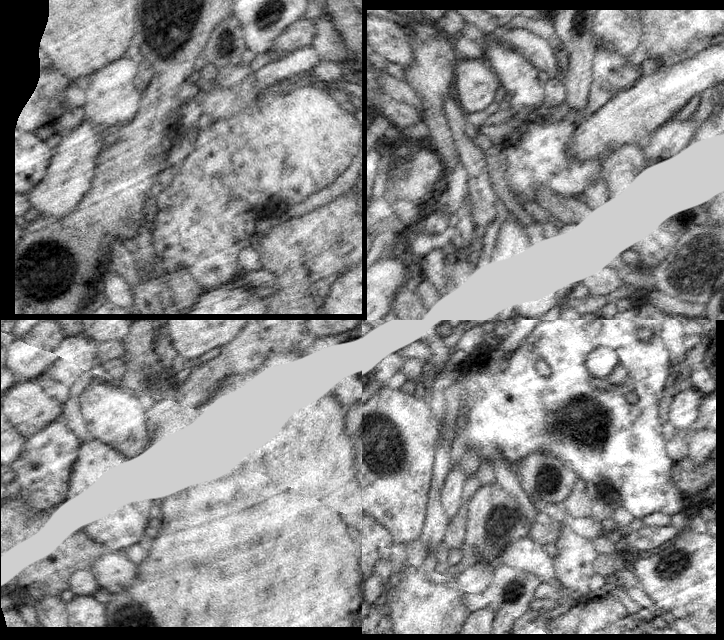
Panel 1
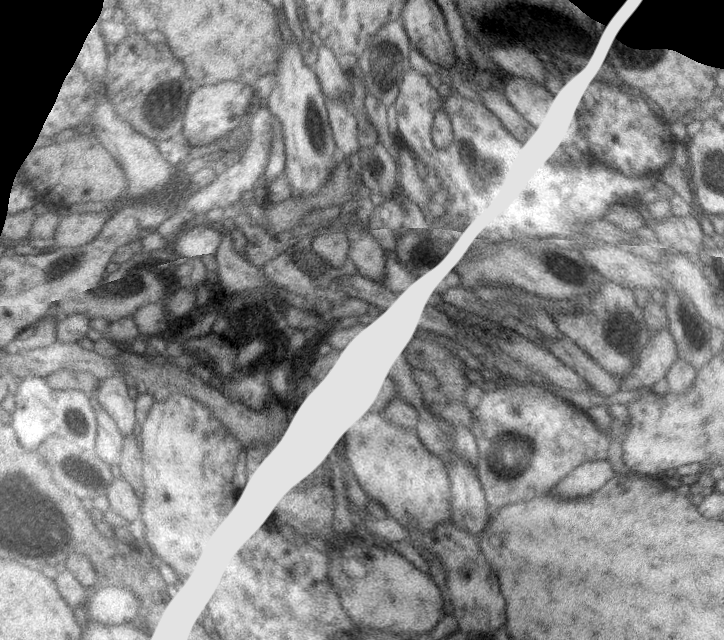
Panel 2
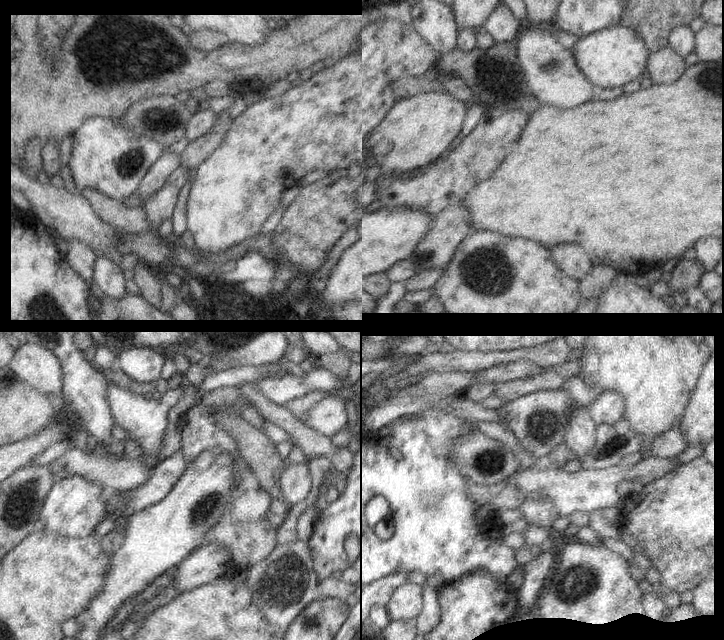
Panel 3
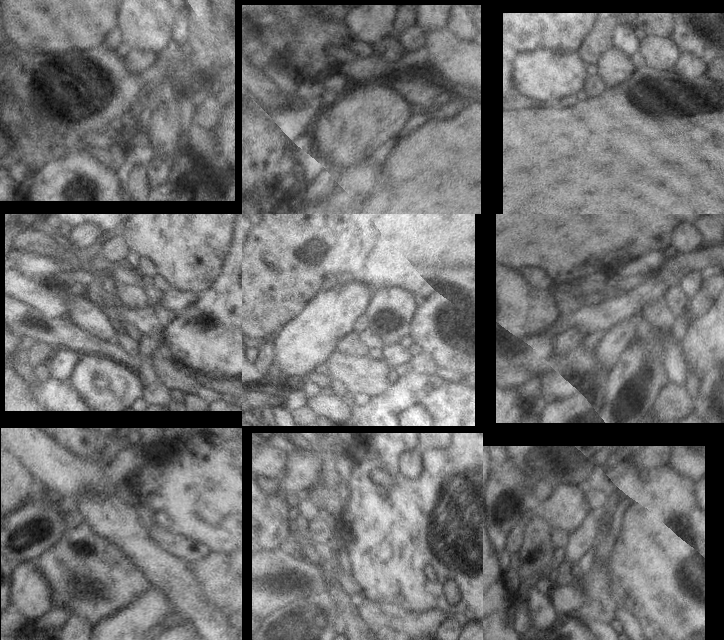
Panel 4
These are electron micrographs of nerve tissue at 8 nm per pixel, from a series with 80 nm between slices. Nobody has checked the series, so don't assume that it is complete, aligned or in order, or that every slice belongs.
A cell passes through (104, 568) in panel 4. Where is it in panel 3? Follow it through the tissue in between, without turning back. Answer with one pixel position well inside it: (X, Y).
(167, 471)

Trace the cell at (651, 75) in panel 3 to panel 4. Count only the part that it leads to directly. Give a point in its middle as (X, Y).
(614, 65)

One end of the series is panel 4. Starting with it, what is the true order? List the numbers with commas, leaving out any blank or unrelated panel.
4, 1, 3, 2

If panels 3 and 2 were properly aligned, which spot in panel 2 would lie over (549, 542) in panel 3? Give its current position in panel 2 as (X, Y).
(690, 204)

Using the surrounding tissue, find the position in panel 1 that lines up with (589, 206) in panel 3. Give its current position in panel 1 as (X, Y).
(296, 529)

